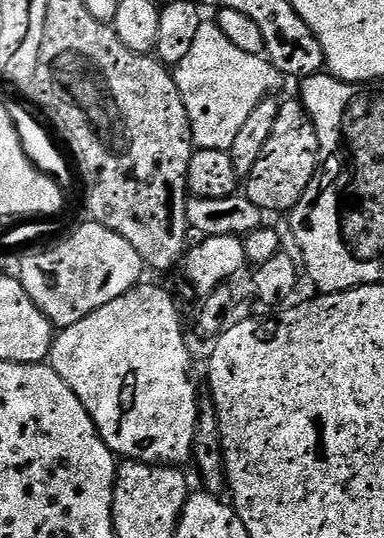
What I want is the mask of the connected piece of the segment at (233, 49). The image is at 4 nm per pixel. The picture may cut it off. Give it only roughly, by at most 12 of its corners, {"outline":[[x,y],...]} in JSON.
{"outline":[[214,21],[175,64],[192,141],[231,152],[280,87]]}

